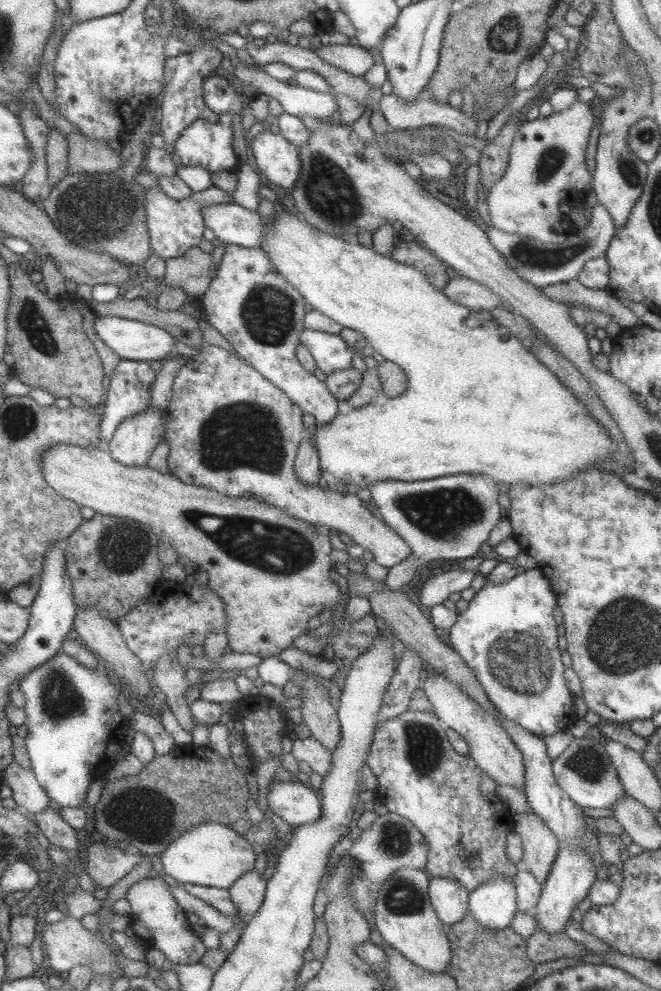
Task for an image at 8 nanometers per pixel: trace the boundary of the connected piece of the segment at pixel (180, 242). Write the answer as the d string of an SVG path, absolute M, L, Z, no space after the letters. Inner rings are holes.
M211 185L205 190L192 191L191 196L176 200L165 195L157 187L145 187L145 215L146 228L149 234L149 245L153 255L162 258L163 261L171 257L183 255L189 248L197 247L202 240L204 222L201 210L215 202L233 203L231 192L219 189Z

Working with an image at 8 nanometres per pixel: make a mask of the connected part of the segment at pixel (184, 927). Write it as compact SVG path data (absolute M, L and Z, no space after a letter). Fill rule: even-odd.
M158 876L146 877L134 882L127 889L124 897L130 906L128 916L134 921L139 921L151 933L151 937L142 942L146 951L149 948L161 951L167 959L167 964L189 966L200 962L206 948L201 943L200 937L195 935L185 912L173 899L167 883Z

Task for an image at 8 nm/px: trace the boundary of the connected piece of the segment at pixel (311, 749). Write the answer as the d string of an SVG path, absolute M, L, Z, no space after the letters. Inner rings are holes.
M308 736L305 740L297 738L292 745L291 755L297 762L303 762L309 766L312 772L325 776L330 769L332 754L326 750L313 736Z

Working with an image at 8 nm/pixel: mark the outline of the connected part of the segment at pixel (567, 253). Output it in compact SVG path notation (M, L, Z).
M597 203L591 208L591 214L587 219L587 226L581 233L575 232L566 241L556 244L538 242L537 240L506 234L486 226L487 239L499 255L504 258L505 263L511 270L528 284L537 288L545 288L548 285L577 279L579 272L588 260L596 256L603 257L607 251L609 242L614 238L616 229L607 210Z

